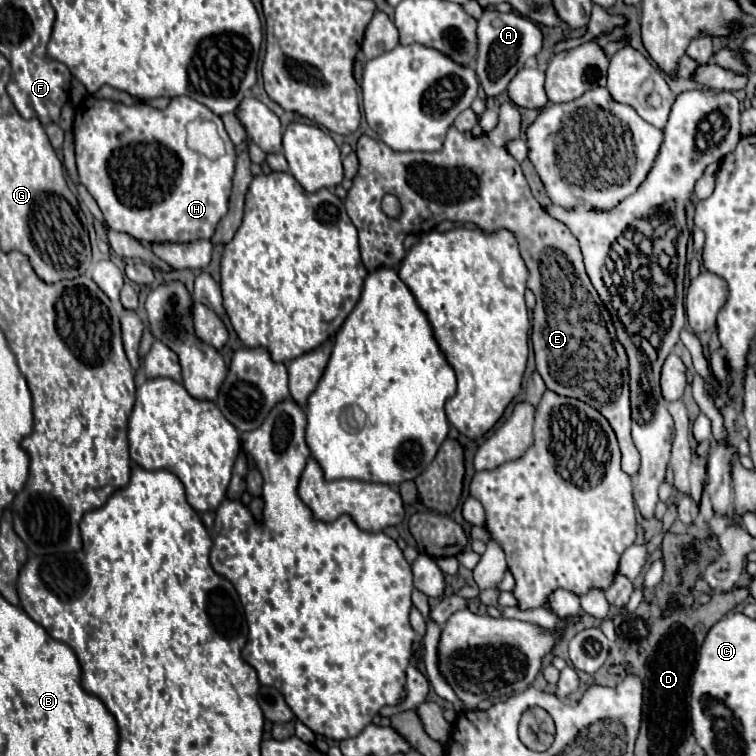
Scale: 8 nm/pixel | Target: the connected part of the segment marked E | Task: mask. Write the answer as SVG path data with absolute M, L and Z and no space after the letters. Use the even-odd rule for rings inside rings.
M506 102L498 110L498 126L492 132L486 132L478 138L466 138L456 128L448 130L446 142L438 152L394 152L382 140L374 140L370 136L362 136L356 146L356 154L360 160L358 174L354 178L352 188L344 200L346 212L360 236L360 254L362 262L368 270L378 266L398 266L400 258L404 258L402 242L408 234L424 234L436 228L444 220L452 222L474 222L482 230L498 230L508 228L516 234L520 244L520 254L530 270L528 288L536 294L536 308L534 308L534 326L532 326L532 344L536 354L536 370L546 382L546 388L568 398L582 400L596 408L616 432L620 450L622 450L622 470L626 474L638 474L638 450L630 436L630 392L626 382L626 352L622 344L616 340L614 326L610 320L608 310L604 308L602 300L598 298L590 278L586 276L582 254L578 248L578 240L570 234L570 230L546 214L546 210L536 202L532 196L528 182L520 164L510 156L506 144L510 140L520 138L520 112L514 104ZM386 194L394 194L400 200L402 212L398 218L388 218L382 212L382 198Z

